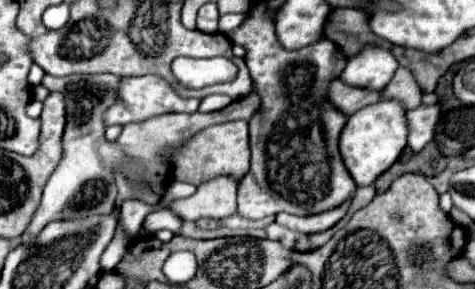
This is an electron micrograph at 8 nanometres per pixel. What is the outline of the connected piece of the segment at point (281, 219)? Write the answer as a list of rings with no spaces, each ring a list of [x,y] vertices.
[[[347,199],[343,205],[327,211],[327,213],[315,213],[311,217],[299,217],[299,215],[289,215],[289,213],[279,213],[275,217],[275,221],[287,229],[293,229],[293,231],[301,231],[301,233],[319,233],[319,231],[325,231],[329,227],[333,227],[349,209],[351,205],[351,199]]]

